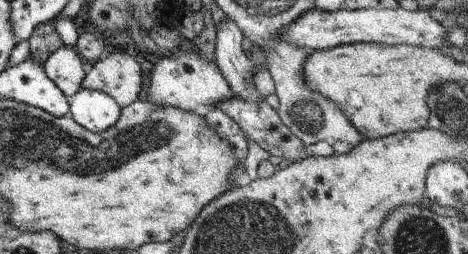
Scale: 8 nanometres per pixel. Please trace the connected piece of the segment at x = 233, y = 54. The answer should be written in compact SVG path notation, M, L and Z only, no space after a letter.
M225 16L216 27L214 62L234 97L247 101L262 101L254 84L254 67L241 50L243 35L236 24Z

